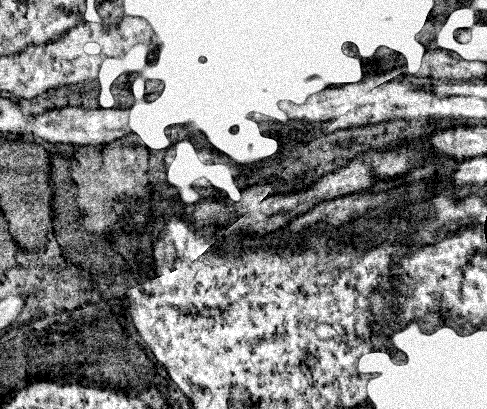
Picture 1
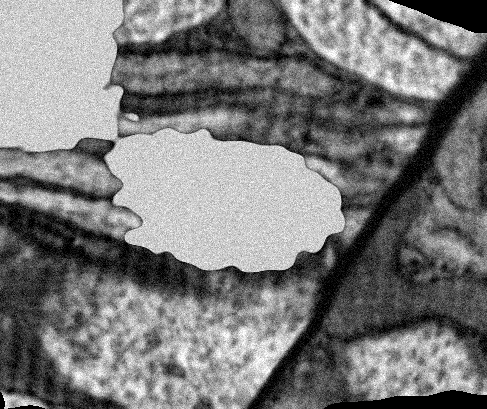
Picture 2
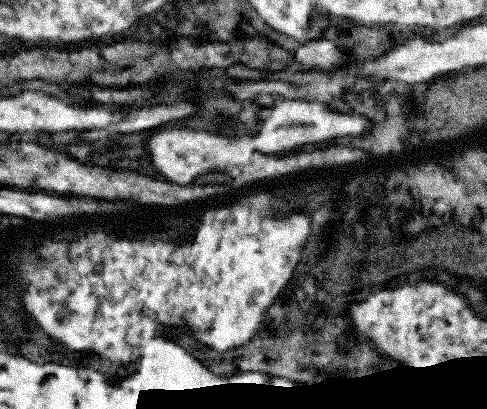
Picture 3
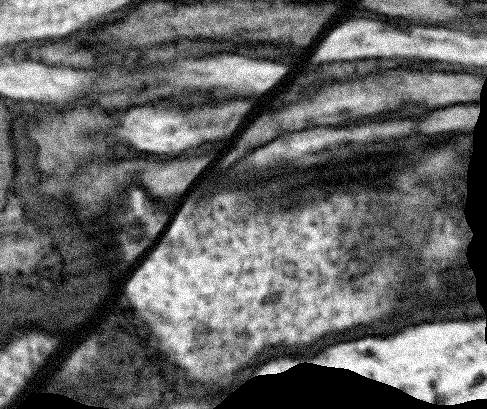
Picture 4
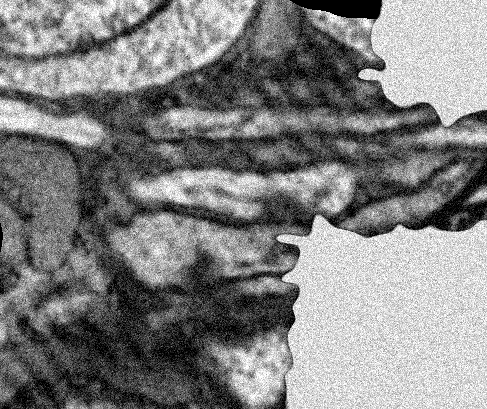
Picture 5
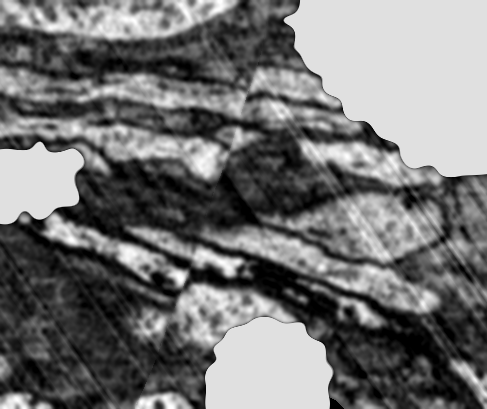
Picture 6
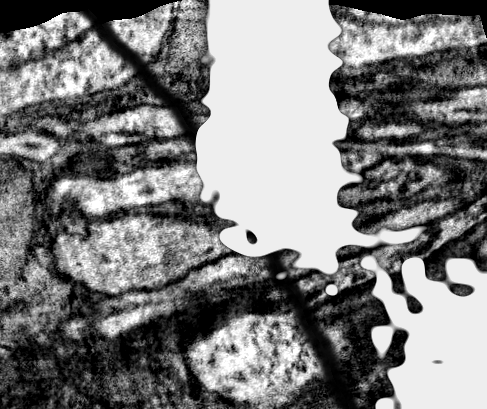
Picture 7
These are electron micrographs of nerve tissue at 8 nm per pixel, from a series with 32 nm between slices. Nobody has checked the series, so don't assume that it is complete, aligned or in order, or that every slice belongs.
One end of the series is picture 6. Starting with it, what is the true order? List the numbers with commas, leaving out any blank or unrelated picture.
6, 7, 5, 3, 2, 4, 1

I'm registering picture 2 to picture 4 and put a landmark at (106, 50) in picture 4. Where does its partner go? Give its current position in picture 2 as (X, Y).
(348, 105)

